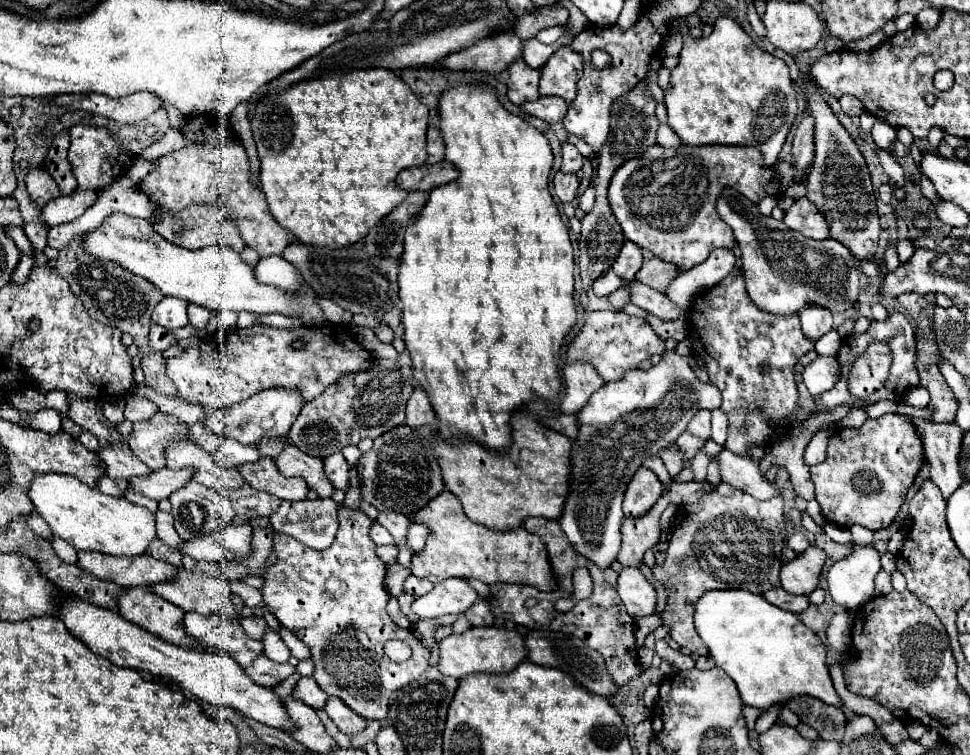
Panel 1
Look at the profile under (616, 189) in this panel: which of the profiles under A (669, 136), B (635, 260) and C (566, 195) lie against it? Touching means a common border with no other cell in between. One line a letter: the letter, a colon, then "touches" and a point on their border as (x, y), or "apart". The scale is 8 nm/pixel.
A: touches (667, 147)
B: touches (636, 244)
C: apart

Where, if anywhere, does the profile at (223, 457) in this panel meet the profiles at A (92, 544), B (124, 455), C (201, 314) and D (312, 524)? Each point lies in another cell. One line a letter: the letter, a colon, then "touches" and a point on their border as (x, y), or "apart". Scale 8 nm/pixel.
A: apart
B: apart
C: apart
D: apart

